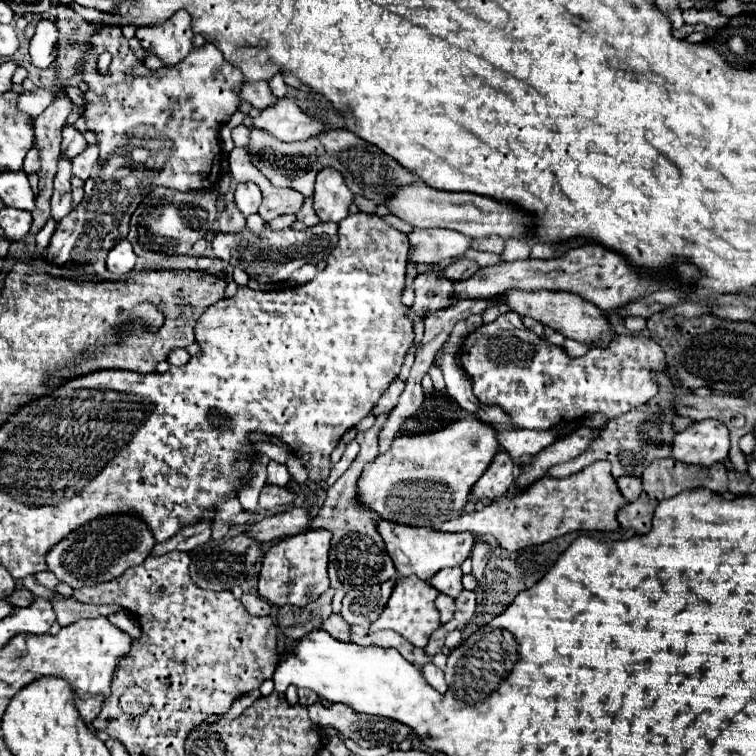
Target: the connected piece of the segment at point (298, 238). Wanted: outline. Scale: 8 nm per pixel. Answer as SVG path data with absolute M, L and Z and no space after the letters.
M320 222L312 228L306 228L304 232L296 232L290 228L272 232L268 226L264 226L264 232L260 234L260 238L252 234L248 228L244 228L242 232L230 232L230 234L218 232L212 240L212 248L218 258L228 260L234 266L240 266L242 270L248 272L250 278L268 276L270 282L280 282L290 278L292 272L300 268L302 264L318 264L320 260L326 260L332 248L336 246L336 242L338 242L338 224Z

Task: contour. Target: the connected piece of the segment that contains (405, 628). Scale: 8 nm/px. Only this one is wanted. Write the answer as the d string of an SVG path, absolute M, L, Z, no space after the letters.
M406 576L406 578L398 578L392 596L384 608L384 612L380 614L380 618L370 626L372 632L376 630L394 630L398 634L402 634L408 642L412 642L418 648L424 648L428 644L430 634L440 626L440 614L434 606L434 600L438 596L438 590L434 586L430 586L426 580L420 580L416 576Z

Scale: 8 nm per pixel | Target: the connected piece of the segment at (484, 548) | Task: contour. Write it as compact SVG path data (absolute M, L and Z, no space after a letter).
M478 540L470 558L472 558L472 574L480 582L484 578L484 568L486 568L486 562L490 558L490 546Z

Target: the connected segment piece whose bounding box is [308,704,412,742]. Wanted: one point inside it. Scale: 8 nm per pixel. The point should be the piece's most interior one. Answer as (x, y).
(357, 727)

